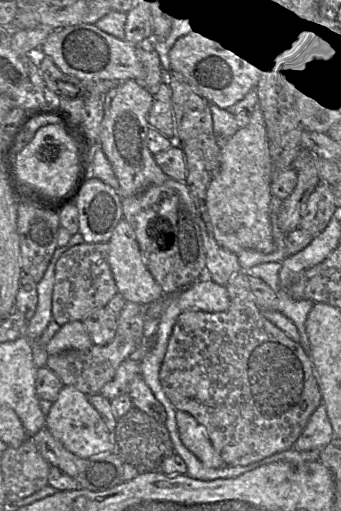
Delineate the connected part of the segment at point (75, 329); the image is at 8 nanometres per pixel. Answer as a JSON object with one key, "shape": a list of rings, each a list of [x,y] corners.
{"shape":[[[73,321],[62,325],[45,349],[48,355],[54,355],[70,349],[88,349],[92,345],[92,339],[83,322]]]}

